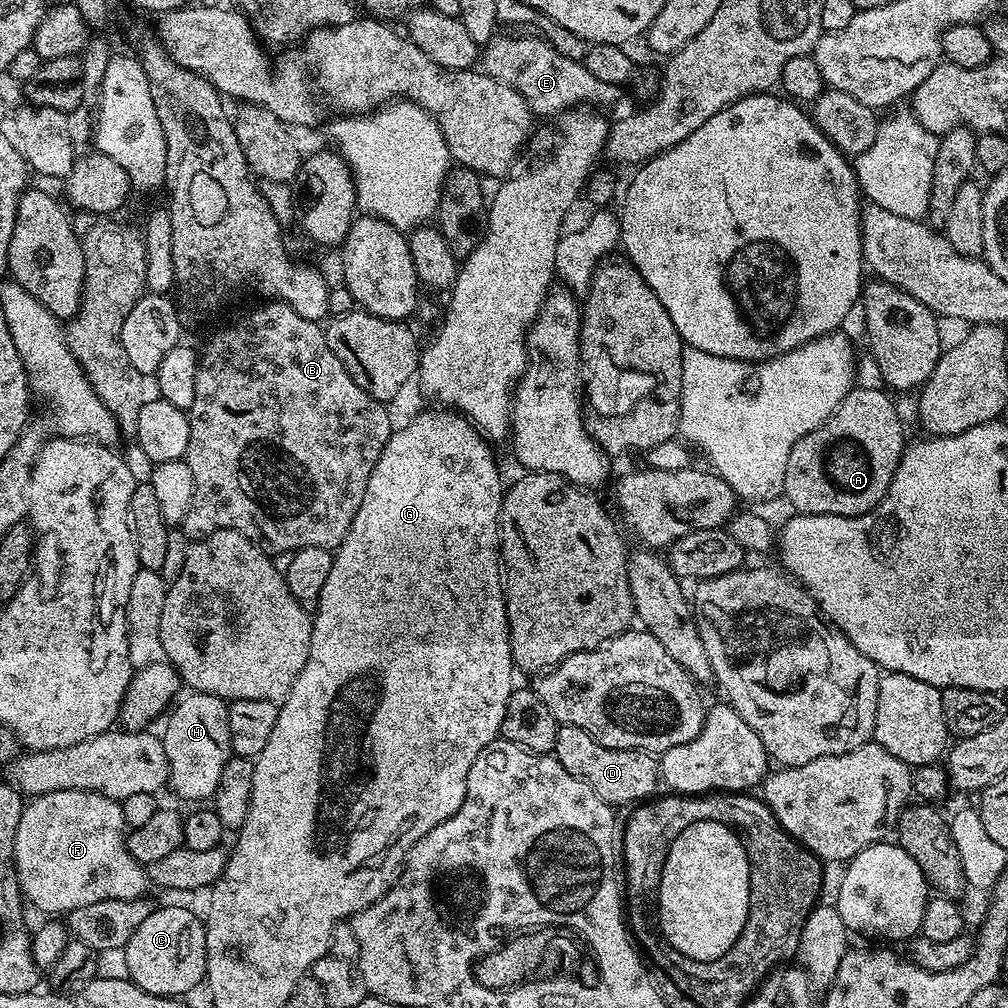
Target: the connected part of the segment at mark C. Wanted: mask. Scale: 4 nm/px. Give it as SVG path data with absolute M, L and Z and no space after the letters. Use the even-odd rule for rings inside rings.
M168 904L165 908L153 907L151 914L130 934L130 942L123 948L126 954L128 979L144 992L155 996L171 996L173 998L187 997L187 992L192 992L196 987L205 983L208 975L208 955L206 954L206 924L188 908L180 904Z

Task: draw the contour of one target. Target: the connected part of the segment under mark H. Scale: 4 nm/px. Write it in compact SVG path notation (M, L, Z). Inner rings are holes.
M192 692L182 700L171 709L167 717L168 729L162 732L168 759L167 787L172 788L173 794L184 800L208 802L215 797L222 770L226 770L226 762L233 757L228 721L229 705L222 698L205 692Z

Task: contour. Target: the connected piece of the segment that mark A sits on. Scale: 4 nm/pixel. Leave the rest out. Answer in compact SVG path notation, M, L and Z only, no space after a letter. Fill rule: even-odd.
M853 387L822 426L794 442L794 450L790 450L790 459L786 461L783 499L789 500L797 513L806 516L861 516L880 505L906 447L900 412L887 394L884 388Z

